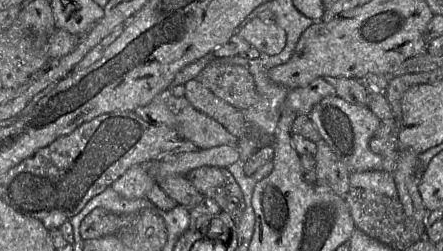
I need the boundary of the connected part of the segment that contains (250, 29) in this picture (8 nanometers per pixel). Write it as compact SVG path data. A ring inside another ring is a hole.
M259 18L252 19L239 32L238 37L248 42L261 54L270 56L280 53L286 44L285 30Z

